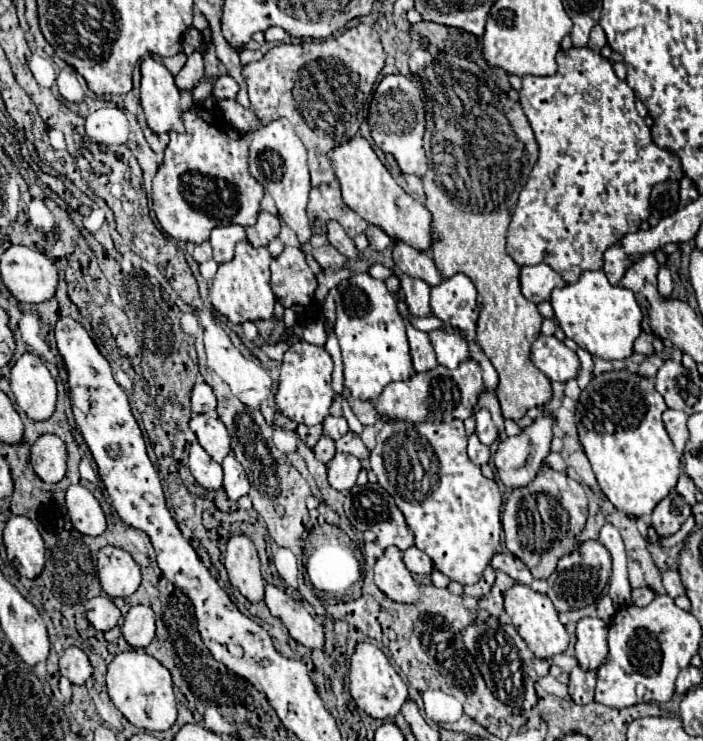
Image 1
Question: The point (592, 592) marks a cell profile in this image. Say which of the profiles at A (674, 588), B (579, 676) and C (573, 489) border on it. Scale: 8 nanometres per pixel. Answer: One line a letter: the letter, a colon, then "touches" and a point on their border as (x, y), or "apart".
A: apart
B: apart
C: touches (560, 559)

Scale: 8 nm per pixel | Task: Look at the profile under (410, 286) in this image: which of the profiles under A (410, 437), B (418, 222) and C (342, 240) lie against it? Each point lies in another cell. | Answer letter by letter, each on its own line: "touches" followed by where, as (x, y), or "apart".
A: apart
B: apart
C: apart

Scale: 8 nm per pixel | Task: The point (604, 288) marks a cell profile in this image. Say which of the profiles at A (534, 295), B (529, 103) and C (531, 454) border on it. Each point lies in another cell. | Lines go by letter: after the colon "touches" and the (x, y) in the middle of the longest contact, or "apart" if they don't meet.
A: touches (553, 290)
B: touches (582, 273)
C: apart

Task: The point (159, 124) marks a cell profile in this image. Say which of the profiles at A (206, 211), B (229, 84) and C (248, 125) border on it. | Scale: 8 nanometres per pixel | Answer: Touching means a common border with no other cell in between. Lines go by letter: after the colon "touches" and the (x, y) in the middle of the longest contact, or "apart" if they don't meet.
A: touches (182, 124)
B: apart
C: apart

